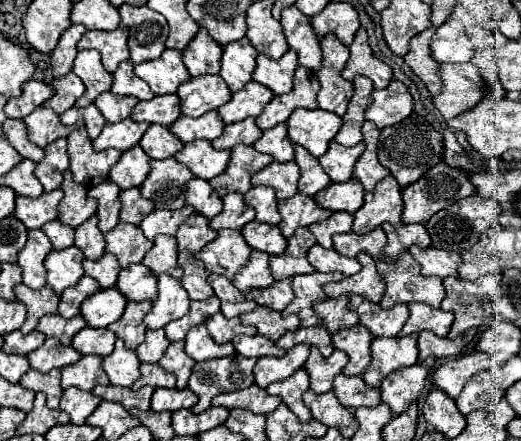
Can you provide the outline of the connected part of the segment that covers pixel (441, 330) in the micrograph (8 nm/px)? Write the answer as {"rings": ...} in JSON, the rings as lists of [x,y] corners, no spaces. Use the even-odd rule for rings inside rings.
{"rings":[[[414,303],[410,305],[410,317],[404,323],[402,331],[398,333],[398,337],[406,337],[412,333],[420,333],[420,331],[432,331],[438,337],[446,337],[450,331],[450,325],[454,321],[454,315],[442,309],[432,309],[424,303]]]}

